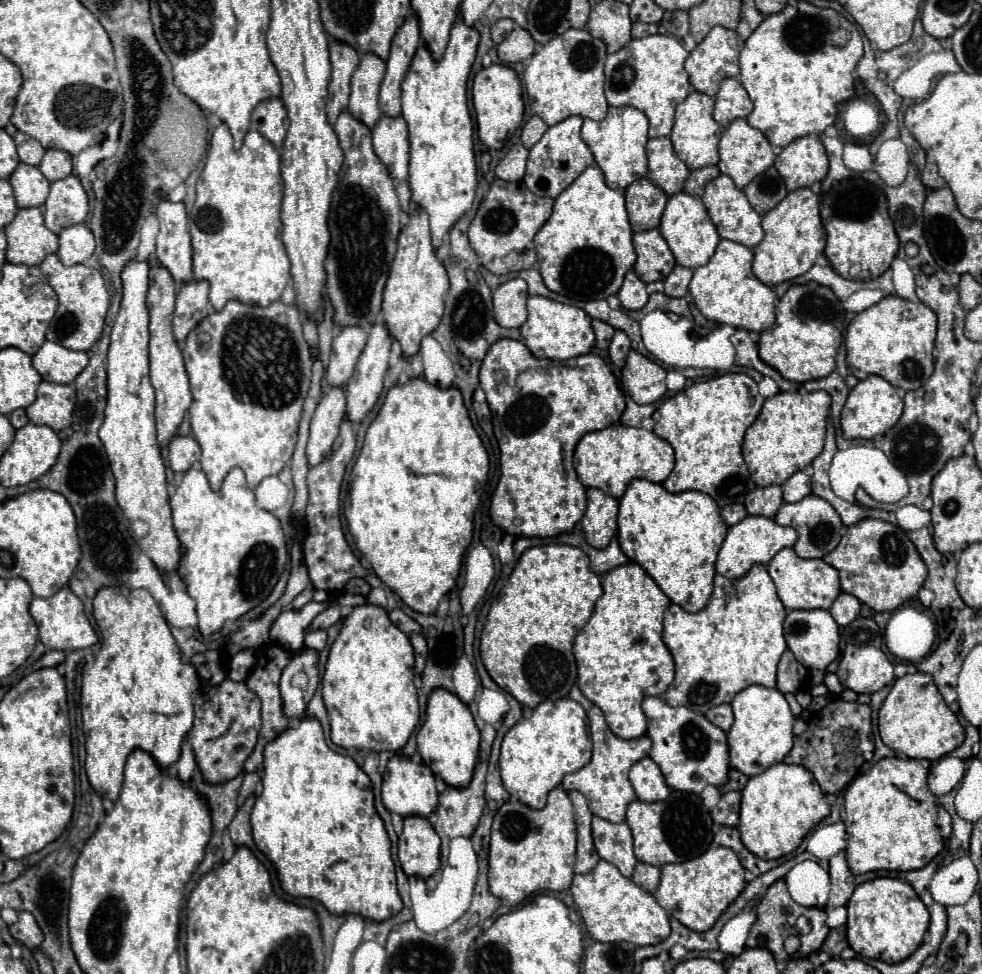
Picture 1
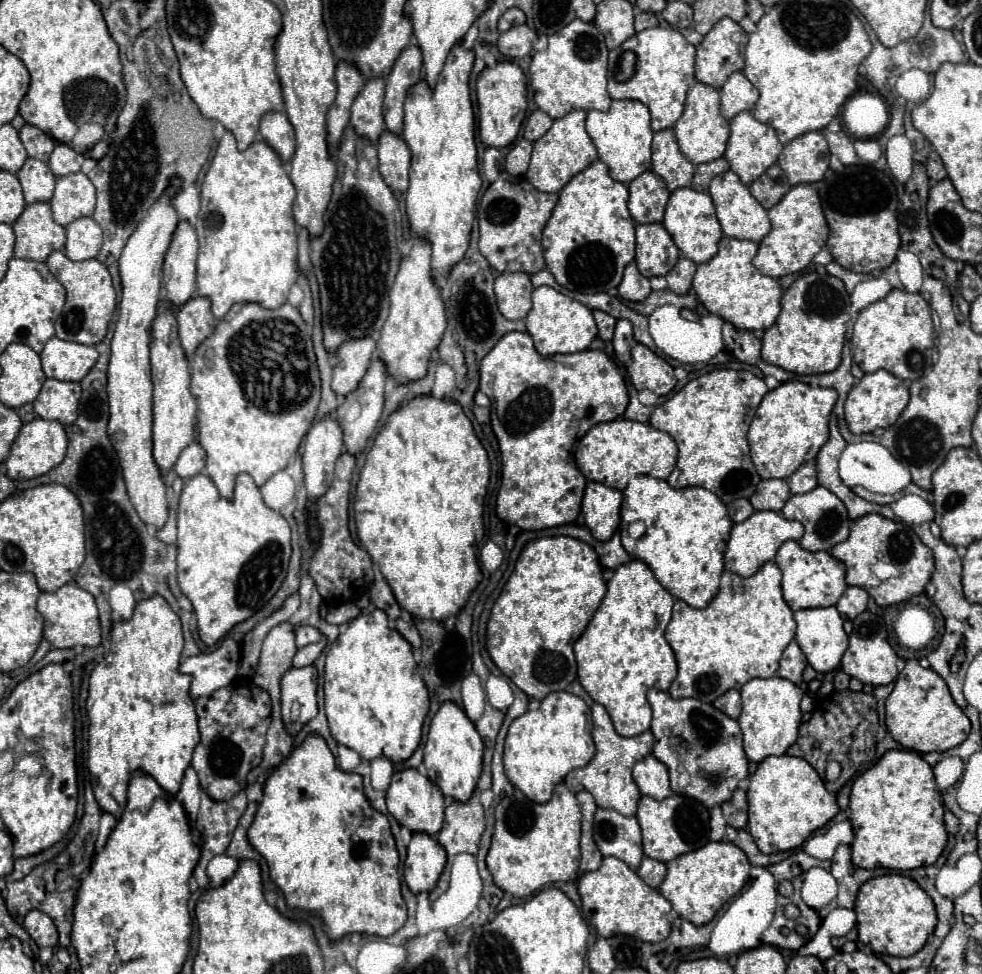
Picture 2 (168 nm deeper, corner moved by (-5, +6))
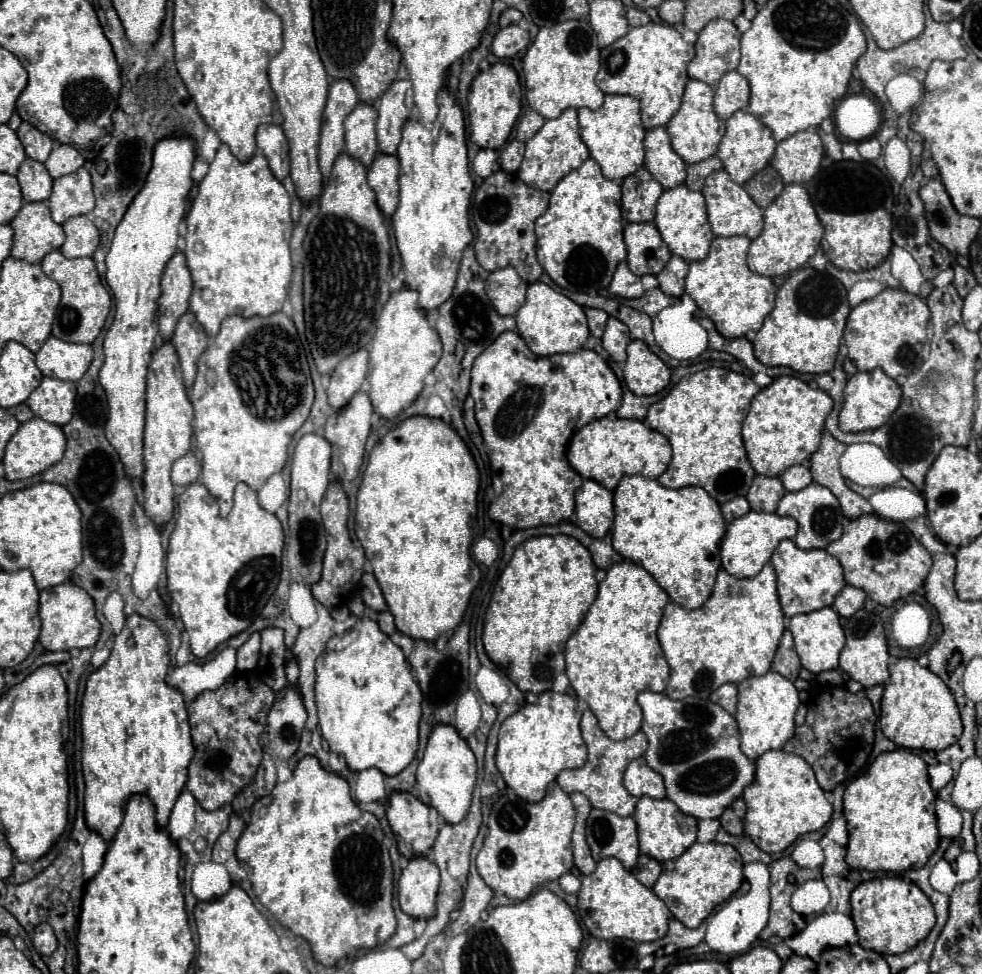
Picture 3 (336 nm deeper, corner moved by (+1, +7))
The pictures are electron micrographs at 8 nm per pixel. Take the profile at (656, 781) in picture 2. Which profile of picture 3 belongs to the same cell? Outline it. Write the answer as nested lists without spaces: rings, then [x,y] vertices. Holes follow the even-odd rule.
[[[636,758],[628,764],[624,772],[624,786],[634,798],[650,796],[650,798],[664,798],[664,780],[658,772],[654,772],[644,758]]]

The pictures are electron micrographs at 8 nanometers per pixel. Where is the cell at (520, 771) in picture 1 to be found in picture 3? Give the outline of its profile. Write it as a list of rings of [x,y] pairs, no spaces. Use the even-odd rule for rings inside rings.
[[[548,690],[538,696],[536,704],[524,704],[502,722],[496,766],[506,786],[522,800],[540,802],[548,784],[554,782],[564,768],[580,768],[586,762],[586,744],[580,734],[581,716],[576,698]]]

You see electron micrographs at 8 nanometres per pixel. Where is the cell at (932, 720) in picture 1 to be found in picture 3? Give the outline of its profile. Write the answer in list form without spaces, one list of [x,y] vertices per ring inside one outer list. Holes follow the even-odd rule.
[[[903,657],[890,666],[890,682],[881,700],[880,728],[888,740],[900,748],[944,750],[962,734],[960,712],[952,692],[940,676],[922,668],[914,658]]]

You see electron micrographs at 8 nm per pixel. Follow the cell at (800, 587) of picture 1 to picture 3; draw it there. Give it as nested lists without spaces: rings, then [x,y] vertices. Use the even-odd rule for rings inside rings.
[[[782,540],[772,554],[770,564],[778,578],[778,596],[786,618],[808,614],[824,606],[832,606],[836,594],[846,586],[840,562],[826,550],[800,550],[792,540]]]

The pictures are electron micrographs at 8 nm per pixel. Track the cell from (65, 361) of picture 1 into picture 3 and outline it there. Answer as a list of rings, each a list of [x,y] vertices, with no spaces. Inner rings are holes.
[[[50,336],[36,354],[36,366],[43,378],[78,382],[92,362],[90,344],[72,344]]]

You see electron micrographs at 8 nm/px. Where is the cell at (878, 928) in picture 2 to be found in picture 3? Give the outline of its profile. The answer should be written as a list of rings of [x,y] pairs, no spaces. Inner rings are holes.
[[[874,878],[862,882],[852,894],[852,920],[858,932],[858,944],[878,954],[902,954],[922,942],[936,924],[934,906],[928,896],[904,878]]]

